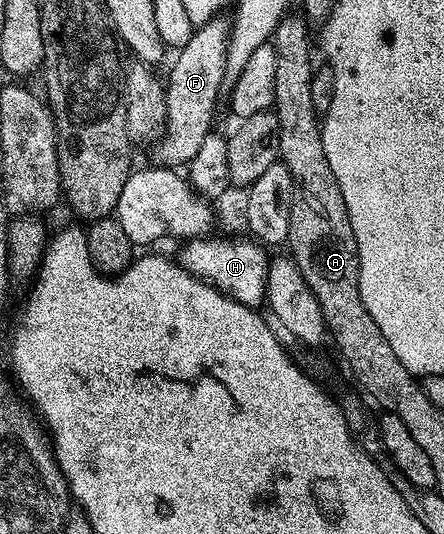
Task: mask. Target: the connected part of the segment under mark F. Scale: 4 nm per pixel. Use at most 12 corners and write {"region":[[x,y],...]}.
{"region":[[211,17],[166,77],[164,167],[187,166],[226,85],[232,34]]}

